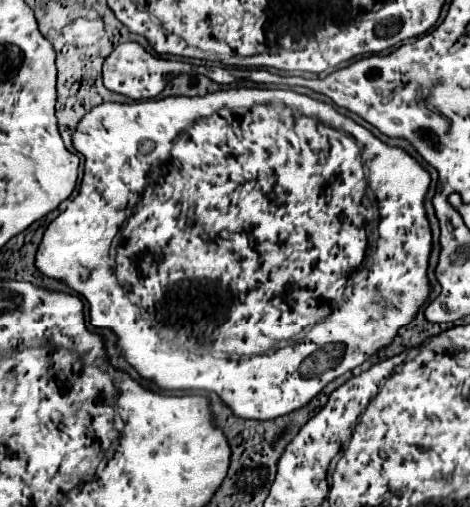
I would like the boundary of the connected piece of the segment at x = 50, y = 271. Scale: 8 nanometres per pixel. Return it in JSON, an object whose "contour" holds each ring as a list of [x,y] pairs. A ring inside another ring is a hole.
{"contour":[[[229,88],[229,90],[219,90],[219,92],[213,92],[213,94],[205,94],[205,96],[167,96],[167,98],[159,98],[159,100],[145,100],[145,102],[131,102],[131,104],[119,104],[119,102],[103,102],[103,104],[99,104],[99,106],[95,106],[95,108],[91,108],[81,120],[79,120],[79,124],[77,124],[77,128],[75,128],[75,134],[73,134],[73,146],[75,146],[75,150],[77,152],[81,152],[83,156],[85,156],[85,174],[83,174],[83,180],[81,180],[81,188],[79,188],[79,194],[73,198],[73,202],[65,208],[65,212],[63,214],[59,214],[49,226],[47,226],[47,230],[45,230],[45,234],[43,234],[43,240],[41,240],[41,244],[39,244],[39,248],[37,248],[37,254],[35,254],[35,266],[37,266],[37,270],[41,272],[41,274],[45,274],[47,278],[53,278],[53,280],[59,280],[59,282],[63,282],[65,286],[69,286],[71,290],[75,290],[77,294],[81,294],[81,296],[85,296],[85,300],[89,302],[89,318],[91,318],[91,324],[95,326],[95,328],[109,328],[115,336],[117,336],[117,340],[115,340],[115,346],[121,350],[121,356],[125,358],[125,362],[129,364],[129,366],[133,366],[137,372],[139,372],[139,376],[143,378],[143,380],[149,380],[149,382],[153,382],[153,384],[157,384],[161,390],[169,390],[169,391],[190,391],[190,390],[203,390],[204,393],[208,394],[209,392],[214,392],[221,398],[221,402],[233,412],[233,416],[237,416],[237,418],[243,418],[243,420],[273,420],[273,418],[279,418],[279,416],[285,416],[285,414],[291,414],[293,410],[299,410],[299,408],[303,408],[305,404],[309,404],[331,380],[335,380],[337,376],[341,376],[341,374],[345,374],[345,372],[351,372],[355,366],[359,366],[359,364],[363,364],[369,356],[373,356],[377,350],[381,350],[381,348],[385,348],[387,344],[391,344],[393,342],[393,338],[397,336],[397,332],[399,332],[399,328],[403,328],[403,326],[407,326],[411,320],[415,320],[415,316],[417,316],[417,312],[419,312],[419,308],[425,304],[425,300],[429,298],[429,294],[431,294],[431,282],[429,282],[429,278],[427,278],[427,268],[429,268],[429,256],[431,256],[431,226],[429,226],[429,220],[427,220],[427,214],[425,214],[425,196],[427,196],[427,190],[429,190],[429,184],[431,184],[431,176],[429,176],[429,172],[413,158],[413,156],[409,156],[405,150],[401,150],[401,148],[397,148],[397,146],[389,146],[389,144],[385,144],[385,142],[381,142],[377,136],[371,136],[371,138],[367,138],[367,140],[359,140],[363,146],[365,146],[365,150],[363,150],[363,158],[361,158],[361,148],[359,148],[359,144],[355,142],[355,134],[345,134],[343,130],[337,130],[337,128],[331,128],[331,126],[327,126],[327,124],[323,124],[323,122],[319,122],[317,118],[309,118],[309,116],[301,116],[301,114],[295,114],[293,110],[297,110],[297,108],[303,108],[303,110],[313,110],[313,106],[315,106],[315,98],[309,98],[309,96],[305,96],[305,94],[299,94],[299,92],[293,92],[293,90],[271,90],[271,88]],[[267,100],[285,100],[287,102],[287,106],[283,106],[283,104],[255,104],[255,106],[251,106],[251,102],[267,102]],[[145,144],[151,144],[151,148],[147,148]],[[157,158],[167,158],[165,162],[159,162],[159,164],[155,164],[157,162]],[[367,180],[369,180],[369,186],[371,186],[371,190],[375,190],[375,196],[371,198],[371,196],[367,196]],[[379,222],[379,226],[377,226],[377,230],[379,230],[379,240],[377,240],[377,250],[375,250],[375,264],[373,264],[373,268],[371,268],[371,272],[367,274],[367,278],[365,280],[355,280],[355,276],[357,276],[357,272],[361,272],[361,268],[363,268],[363,262],[365,262],[365,254],[367,254],[367,248],[369,248],[369,240],[371,240],[371,224],[377,224]],[[111,240],[113,240],[113,246],[115,246],[115,260],[111,258],[111,254],[109,254],[109,248],[111,248]],[[171,306],[175,308],[175,314],[183,314],[183,312],[187,312],[187,308],[185,306],[189,306],[189,316],[175,316],[173,320],[169,320],[171,318]],[[279,342],[287,342],[285,346],[279,346],[279,350],[275,350],[275,354],[265,354],[265,352],[269,352],[269,350],[273,350]],[[327,344],[343,344],[343,346],[329,346],[329,352],[317,352],[317,350],[321,350],[321,348],[325,348]],[[223,354],[235,354],[235,356],[253,356],[255,354],[255,358],[219,358],[219,356],[223,356]],[[315,356],[315,362],[311,362],[311,364],[307,364],[305,366],[305,362],[309,360],[309,358],[313,358]]]}

